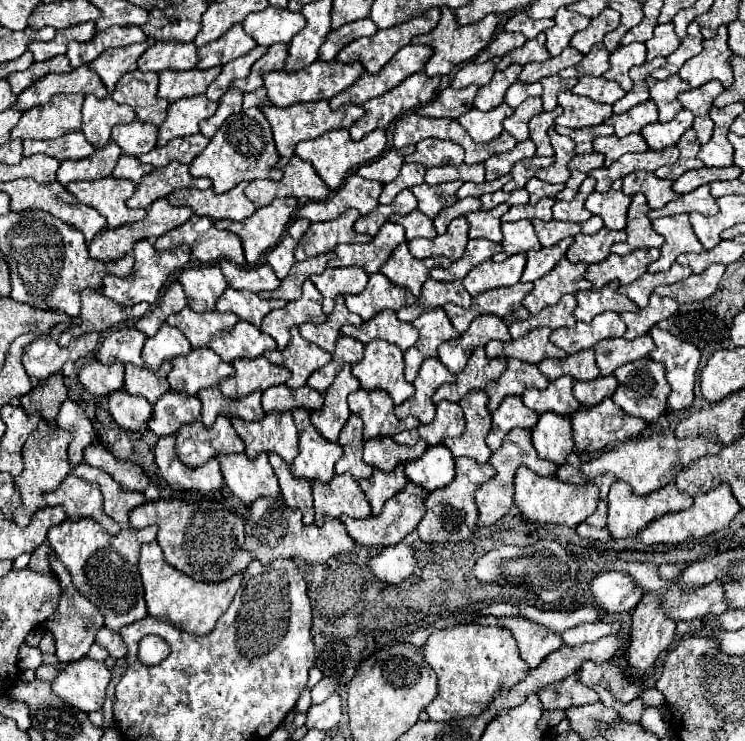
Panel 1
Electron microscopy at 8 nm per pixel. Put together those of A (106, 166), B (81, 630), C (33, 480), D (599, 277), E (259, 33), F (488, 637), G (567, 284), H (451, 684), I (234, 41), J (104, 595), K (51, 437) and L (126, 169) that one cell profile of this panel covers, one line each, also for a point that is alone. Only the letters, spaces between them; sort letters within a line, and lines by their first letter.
A
B
C K
D
E
F H
G
I
J
L

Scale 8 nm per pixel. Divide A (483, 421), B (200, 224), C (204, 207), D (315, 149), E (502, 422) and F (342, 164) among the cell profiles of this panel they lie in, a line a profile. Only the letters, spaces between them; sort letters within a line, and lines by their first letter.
A
B
C
D F
E

